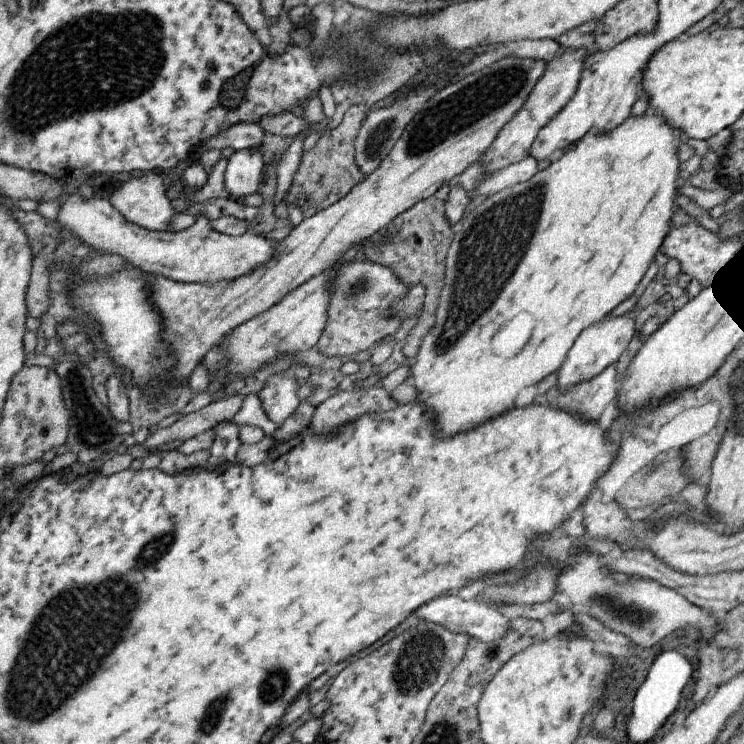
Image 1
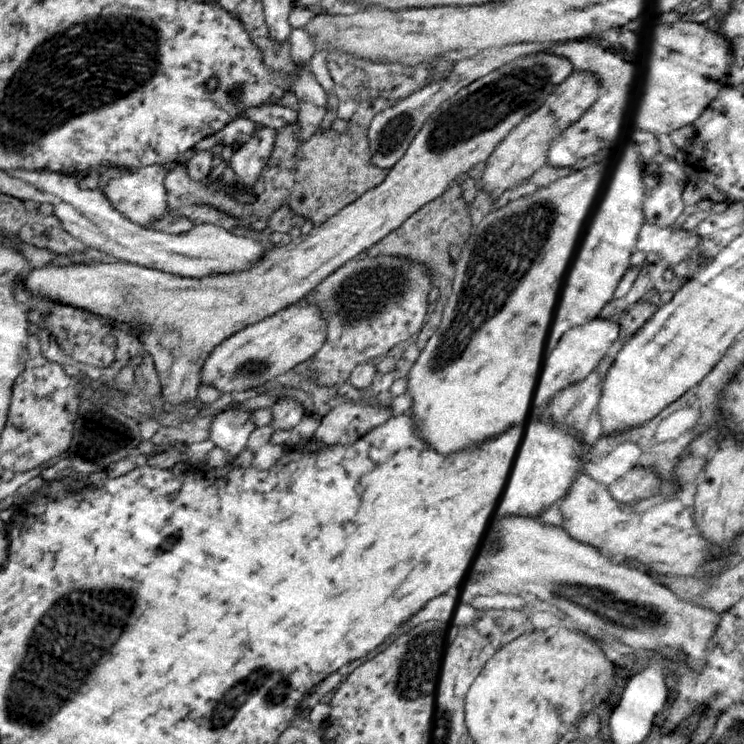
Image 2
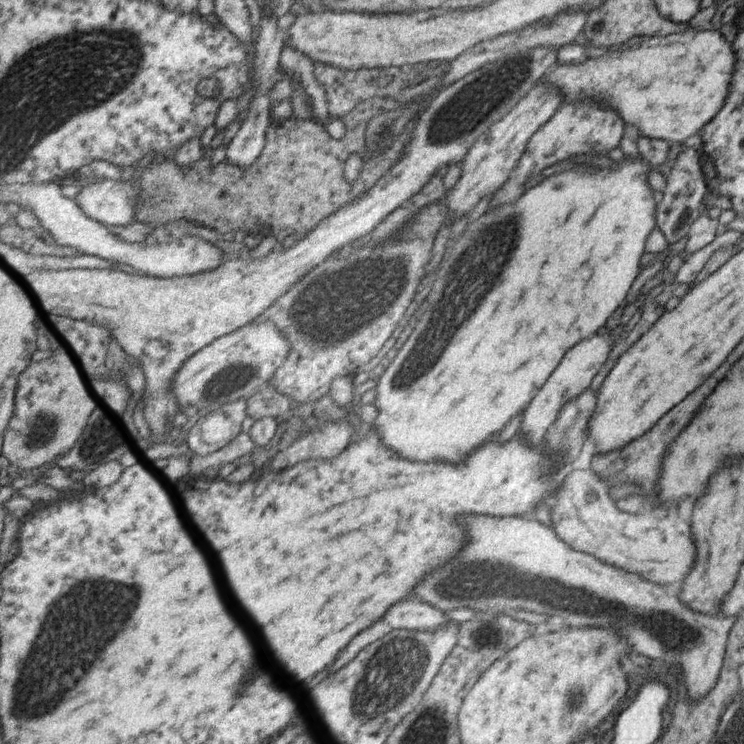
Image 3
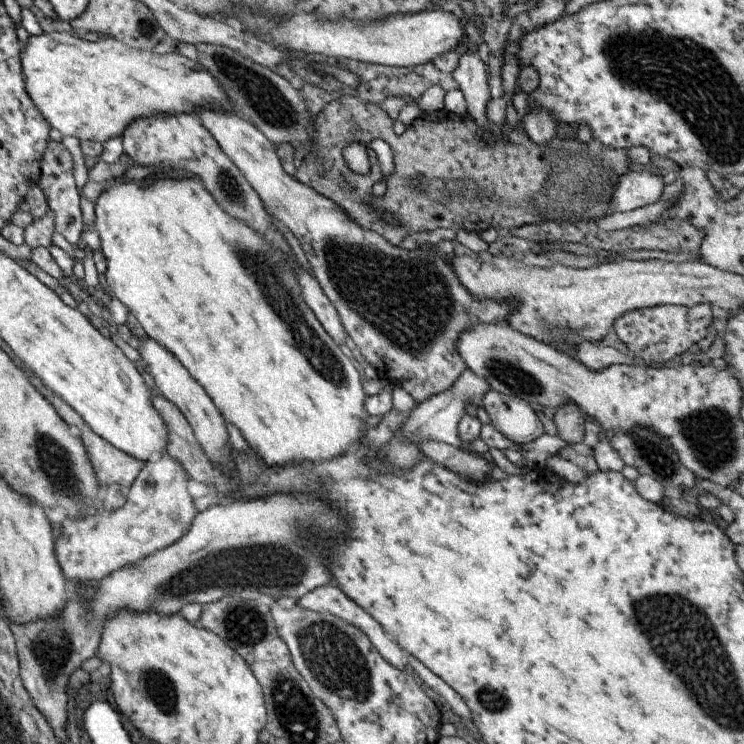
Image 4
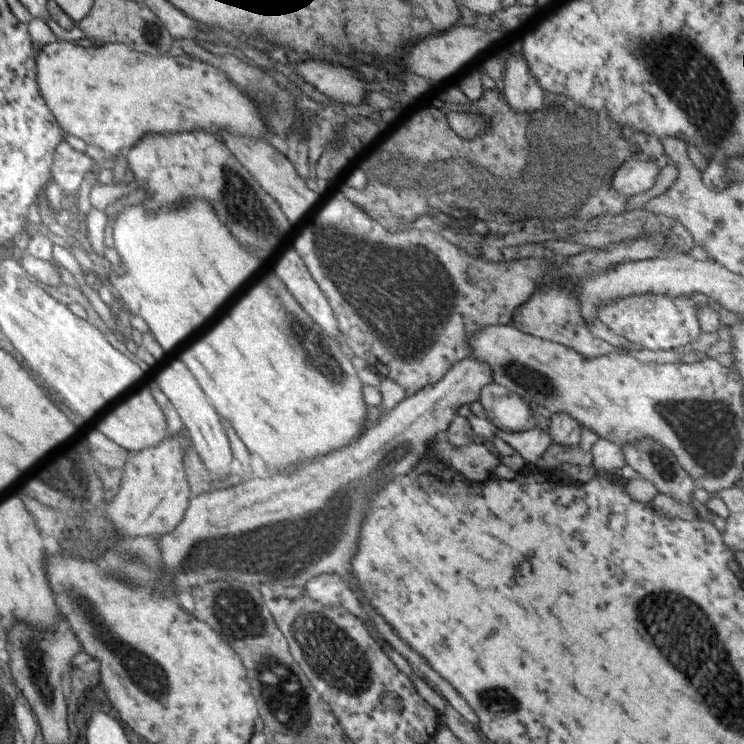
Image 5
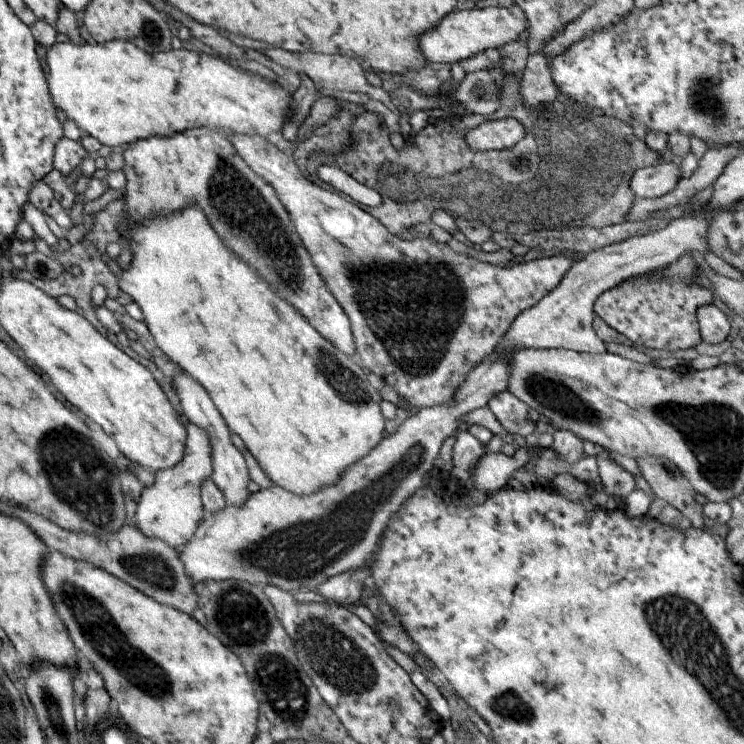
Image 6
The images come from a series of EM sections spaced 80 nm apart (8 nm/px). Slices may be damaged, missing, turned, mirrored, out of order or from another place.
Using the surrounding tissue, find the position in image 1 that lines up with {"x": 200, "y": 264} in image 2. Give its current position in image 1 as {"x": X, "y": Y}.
{"x": 195, "y": 263}

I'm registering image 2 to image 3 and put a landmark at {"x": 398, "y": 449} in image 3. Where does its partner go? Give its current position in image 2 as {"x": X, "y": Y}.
{"x": 420, "y": 444}

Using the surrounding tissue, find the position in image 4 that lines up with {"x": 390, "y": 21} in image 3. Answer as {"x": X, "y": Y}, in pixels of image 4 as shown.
{"x": 349, "y": 18}

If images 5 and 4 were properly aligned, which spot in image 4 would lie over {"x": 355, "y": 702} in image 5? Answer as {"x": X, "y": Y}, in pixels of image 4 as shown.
{"x": 359, "y": 706}

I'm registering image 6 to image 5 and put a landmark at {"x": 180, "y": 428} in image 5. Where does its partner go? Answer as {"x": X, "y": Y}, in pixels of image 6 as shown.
{"x": 193, "y": 442}

